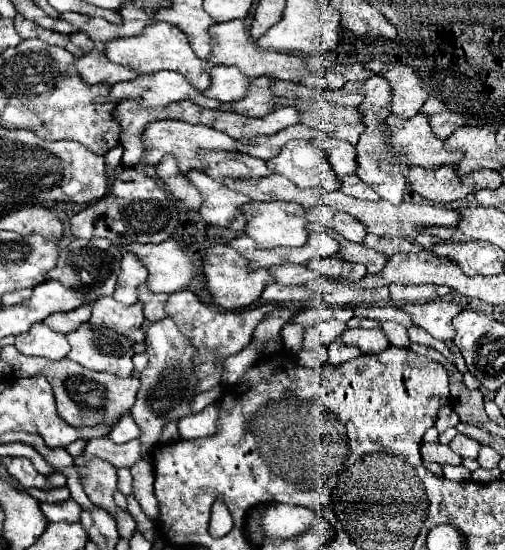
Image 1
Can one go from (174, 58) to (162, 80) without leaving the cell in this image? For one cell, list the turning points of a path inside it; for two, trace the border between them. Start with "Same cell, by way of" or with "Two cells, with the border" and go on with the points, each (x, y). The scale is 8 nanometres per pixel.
Two cells, with the border (140, 74), (156, 73), (157, 71), (164, 70), (176, 71), (177, 73), (184, 75), (197, 89), (199, 89), (199, 91), (203, 92)

